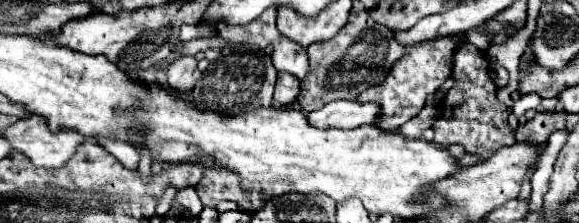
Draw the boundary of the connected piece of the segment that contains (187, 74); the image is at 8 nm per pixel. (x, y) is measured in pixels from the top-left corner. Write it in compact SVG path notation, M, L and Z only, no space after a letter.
M181 56L167 68L169 86L178 92L192 90L199 78L201 78L201 70L197 68L195 56Z

